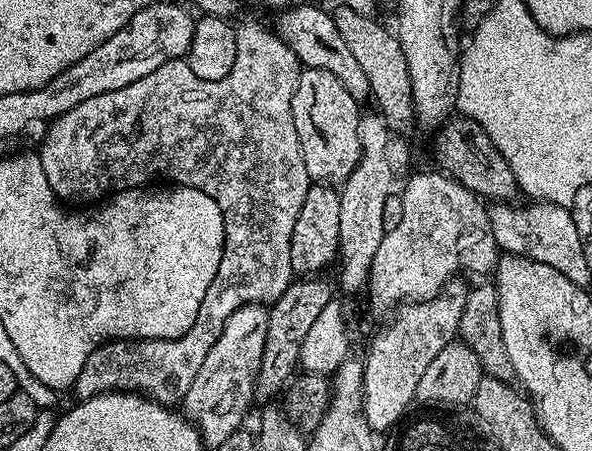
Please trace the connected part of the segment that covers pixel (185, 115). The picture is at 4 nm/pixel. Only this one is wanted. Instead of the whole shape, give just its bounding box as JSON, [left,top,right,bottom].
[38,22,310,407]

